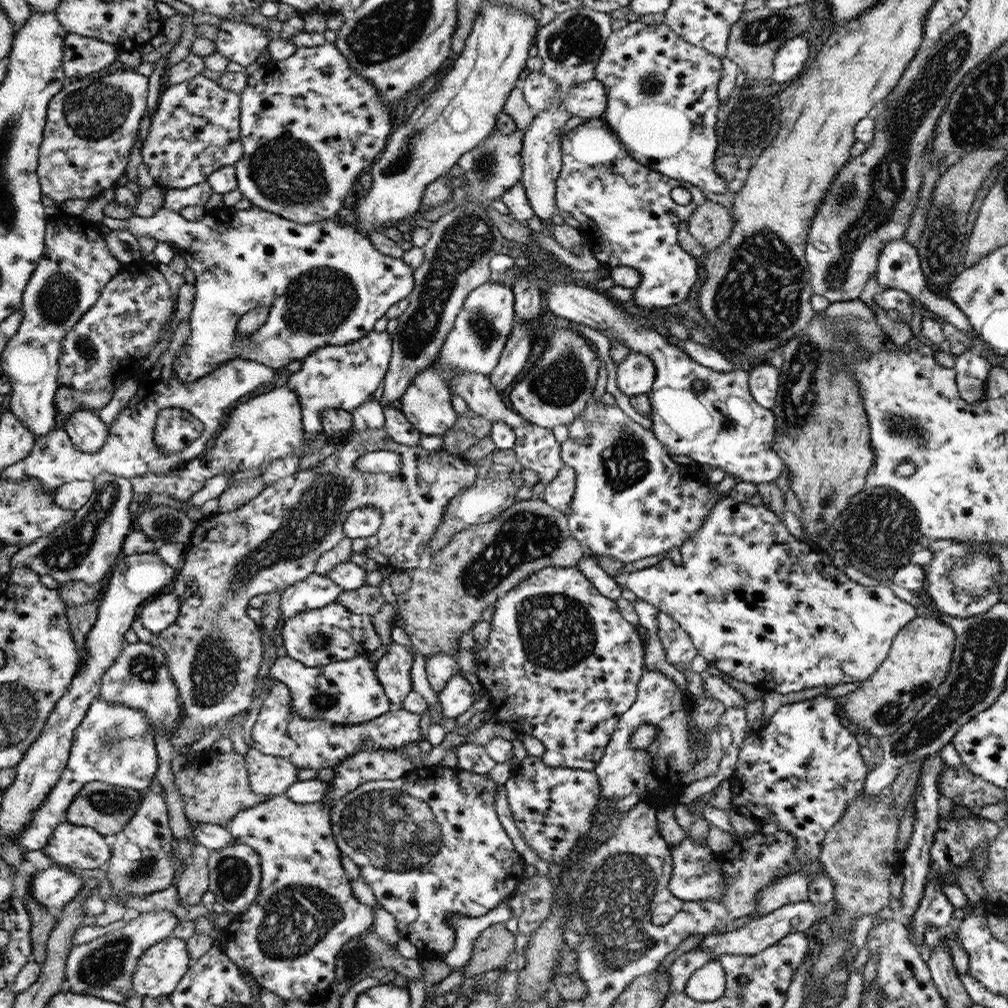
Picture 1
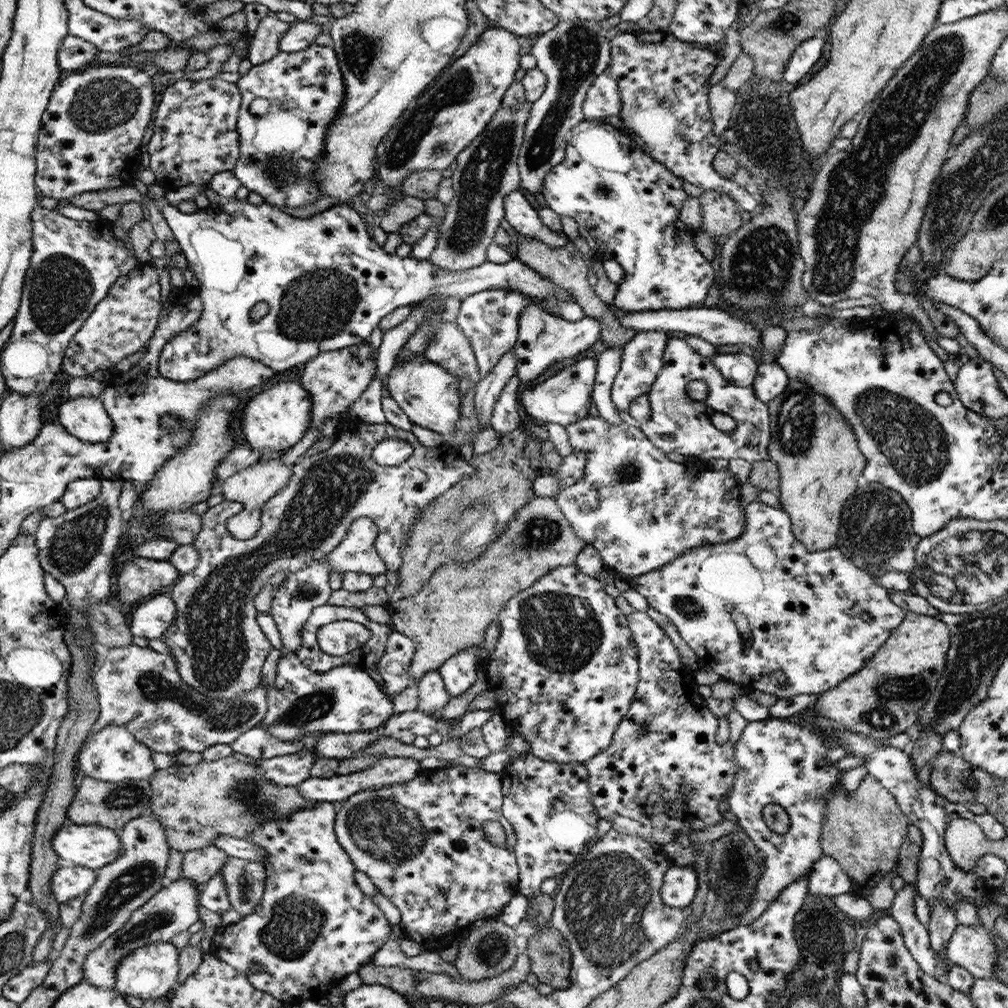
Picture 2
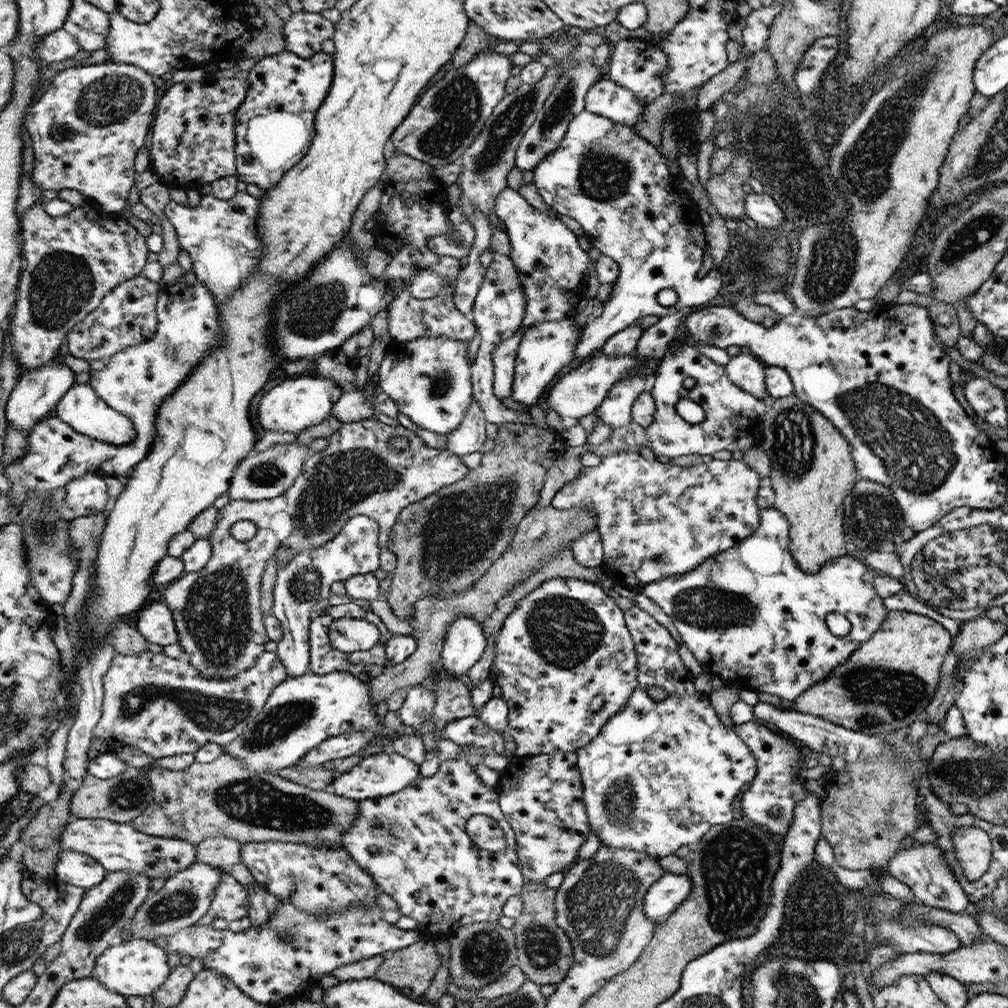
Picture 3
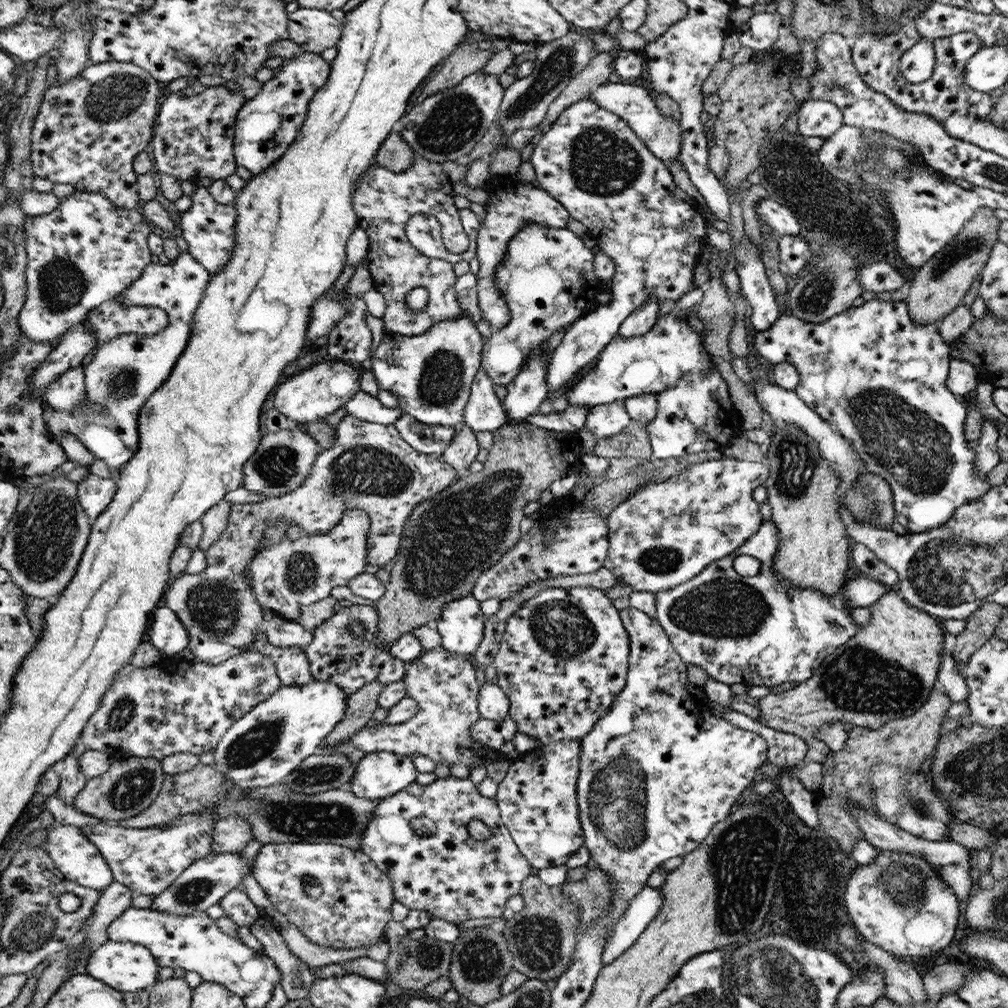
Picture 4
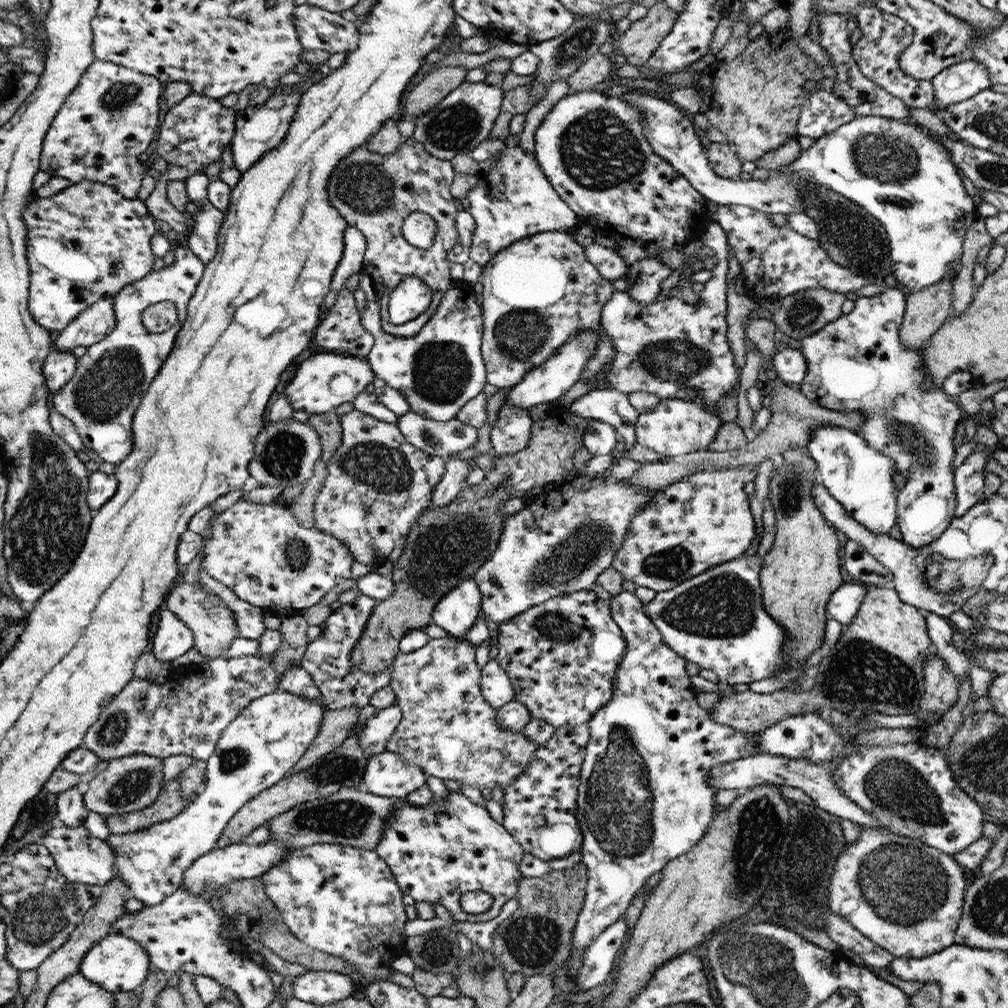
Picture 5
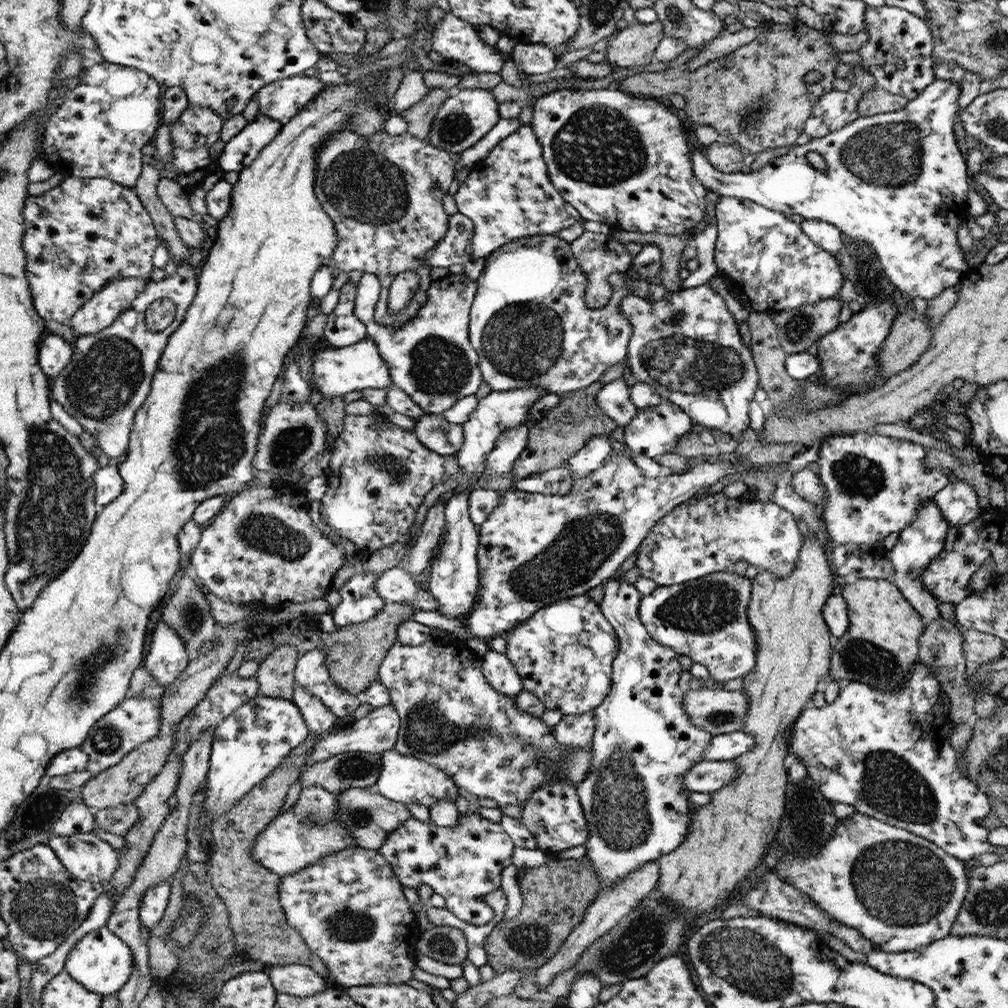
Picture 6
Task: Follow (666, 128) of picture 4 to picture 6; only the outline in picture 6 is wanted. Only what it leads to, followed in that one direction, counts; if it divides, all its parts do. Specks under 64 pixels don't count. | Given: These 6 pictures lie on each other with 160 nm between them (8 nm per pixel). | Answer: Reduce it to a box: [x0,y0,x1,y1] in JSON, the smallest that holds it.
[691,78,970,303]

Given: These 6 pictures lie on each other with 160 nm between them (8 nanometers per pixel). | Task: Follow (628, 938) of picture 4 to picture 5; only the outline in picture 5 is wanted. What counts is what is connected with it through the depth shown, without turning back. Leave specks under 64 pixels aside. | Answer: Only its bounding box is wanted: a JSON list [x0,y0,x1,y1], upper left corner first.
[575,918,628,992]

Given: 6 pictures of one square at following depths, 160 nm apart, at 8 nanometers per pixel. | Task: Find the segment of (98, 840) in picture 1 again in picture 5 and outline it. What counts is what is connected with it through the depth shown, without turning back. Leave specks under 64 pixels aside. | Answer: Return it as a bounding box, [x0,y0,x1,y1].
[105,690,328,907]

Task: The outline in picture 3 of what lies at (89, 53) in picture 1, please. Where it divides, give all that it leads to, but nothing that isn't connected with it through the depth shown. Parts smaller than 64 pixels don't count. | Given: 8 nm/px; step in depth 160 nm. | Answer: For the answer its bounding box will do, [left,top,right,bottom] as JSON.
[35,28,81,64]

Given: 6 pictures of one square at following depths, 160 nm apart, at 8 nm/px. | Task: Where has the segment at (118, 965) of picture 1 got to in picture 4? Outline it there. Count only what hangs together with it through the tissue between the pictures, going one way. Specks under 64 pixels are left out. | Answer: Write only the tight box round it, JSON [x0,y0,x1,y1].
[149,853,252,916]

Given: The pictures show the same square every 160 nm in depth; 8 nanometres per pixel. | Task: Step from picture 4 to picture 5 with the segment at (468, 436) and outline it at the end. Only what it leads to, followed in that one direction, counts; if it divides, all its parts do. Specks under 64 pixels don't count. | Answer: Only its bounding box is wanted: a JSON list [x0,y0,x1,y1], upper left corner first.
[430,453,468,508]

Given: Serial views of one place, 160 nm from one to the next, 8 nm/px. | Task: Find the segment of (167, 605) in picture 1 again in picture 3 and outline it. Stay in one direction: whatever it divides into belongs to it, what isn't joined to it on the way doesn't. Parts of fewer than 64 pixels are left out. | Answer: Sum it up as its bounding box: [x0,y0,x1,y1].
[133,598,179,647]

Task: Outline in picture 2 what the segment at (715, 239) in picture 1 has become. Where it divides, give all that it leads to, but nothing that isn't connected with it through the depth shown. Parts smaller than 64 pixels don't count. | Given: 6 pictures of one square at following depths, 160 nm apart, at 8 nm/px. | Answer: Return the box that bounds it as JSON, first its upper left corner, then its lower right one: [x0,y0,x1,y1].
[700,191,743,238]

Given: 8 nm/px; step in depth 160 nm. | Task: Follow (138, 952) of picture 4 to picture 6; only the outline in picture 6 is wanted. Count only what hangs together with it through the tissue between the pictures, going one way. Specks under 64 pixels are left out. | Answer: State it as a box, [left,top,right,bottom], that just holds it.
[65,925,135,995]

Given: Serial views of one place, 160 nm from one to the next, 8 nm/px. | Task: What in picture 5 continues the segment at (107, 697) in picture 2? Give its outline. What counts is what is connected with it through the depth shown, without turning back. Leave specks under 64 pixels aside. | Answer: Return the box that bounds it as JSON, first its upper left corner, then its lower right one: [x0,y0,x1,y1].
[82,629,283,761]

